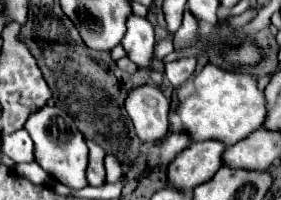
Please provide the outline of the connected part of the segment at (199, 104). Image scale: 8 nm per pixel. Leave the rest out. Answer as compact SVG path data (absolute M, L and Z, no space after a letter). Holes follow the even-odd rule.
M212 64L204 66L202 72L194 76L194 94L186 96L178 102L176 114L180 116L182 130L188 134L190 142L200 140L222 140L222 144L230 146L238 140L246 138L254 130L262 128L264 122L264 94L256 88L256 80L240 74L240 72L224 72ZM198 134L216 134L216 136L198 136ZM224 134L224 136L218 136Z

